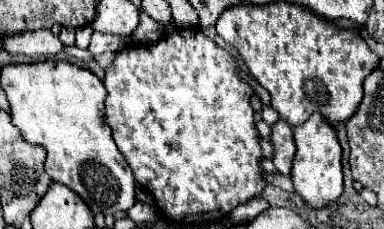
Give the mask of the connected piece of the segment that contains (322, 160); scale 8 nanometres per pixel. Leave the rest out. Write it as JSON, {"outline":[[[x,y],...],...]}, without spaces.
{"outline":[[[311,115],[303,125],[295,127],[297,153],[293,159],[291,179],[295,183],[295,193],[301,195],[311,207],[323,207],[335,201],[343,193],[343,167],[341,167],[341,145],[337,131],[321,115]]]}

